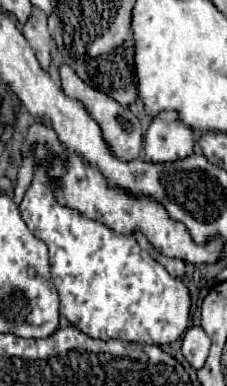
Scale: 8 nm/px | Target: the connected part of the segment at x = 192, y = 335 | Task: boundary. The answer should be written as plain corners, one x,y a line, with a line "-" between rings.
191,326
183,336
183,356
195,370
199,370
205,364
209,346
211,340
201,326

